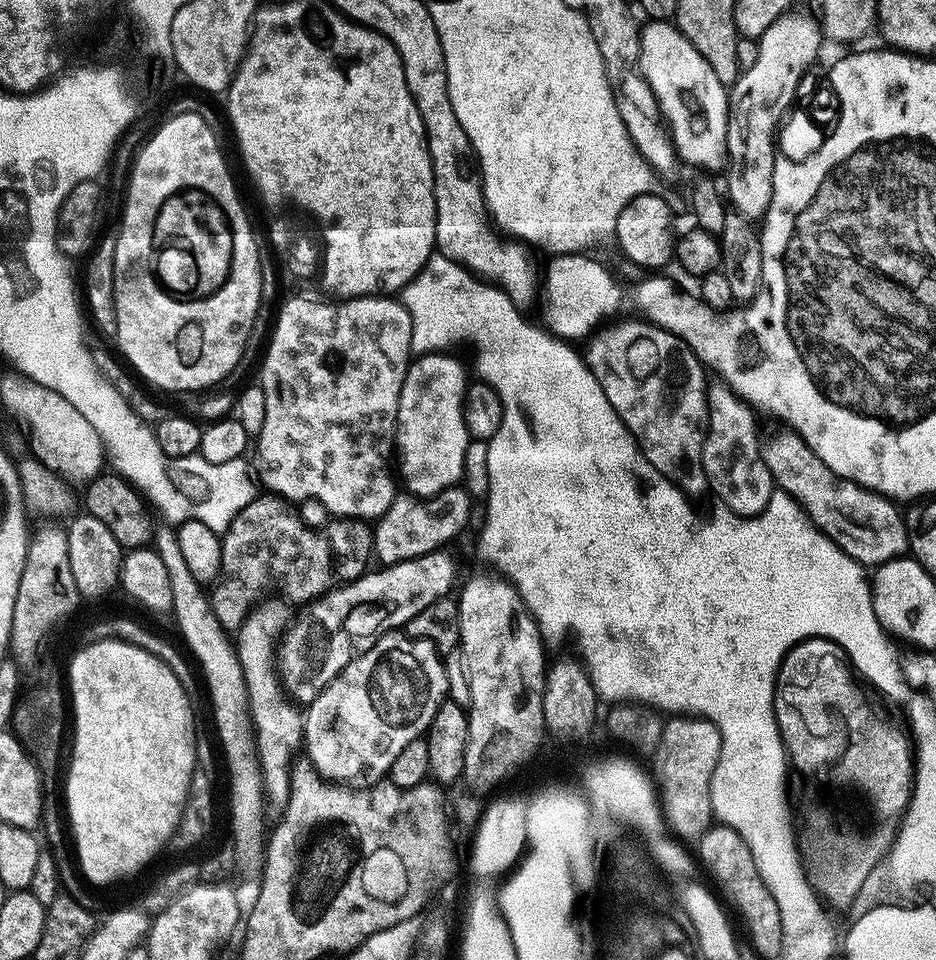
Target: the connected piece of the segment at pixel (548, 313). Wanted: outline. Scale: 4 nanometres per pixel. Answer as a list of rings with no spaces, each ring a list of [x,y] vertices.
[[[556,254],[548,264],[548,277],[542,280],[542,304],[547,331],[561,340],[583,341],[616,308],[616,280],[588,254]]]

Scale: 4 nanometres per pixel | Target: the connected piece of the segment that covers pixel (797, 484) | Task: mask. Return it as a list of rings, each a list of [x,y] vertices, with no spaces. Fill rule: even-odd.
[[[782,431],[763,445],[763,460],[779,489],[799,502],[820,531],[866,568],[879,567],[909,549],[907,521],[893,501],[834,474],[796,432]]]

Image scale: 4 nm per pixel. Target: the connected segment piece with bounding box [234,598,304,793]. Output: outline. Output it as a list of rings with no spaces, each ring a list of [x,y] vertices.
[[[264,598],[253,607],[235,633],[234,647],[248,691],[248,710],[252,713],[252,727],[256,730],[260,772],[269,789],[277,788],[287,793],[290,788],[288,770],[292,764],[292,748],[298,748],[304,739],[304,718],[301,709],[290,702],[282,689],[276,671],[278,641],[294,616],[293,605],[287,599],[279,599]]]

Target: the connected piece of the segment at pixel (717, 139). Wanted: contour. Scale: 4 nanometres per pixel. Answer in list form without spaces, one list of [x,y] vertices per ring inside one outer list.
[[[649,21],[640,34],[639,72],[659,104],[677,157],[692,166],[723,171],[728,164],[727,87],[680,29],[669,21]]]

